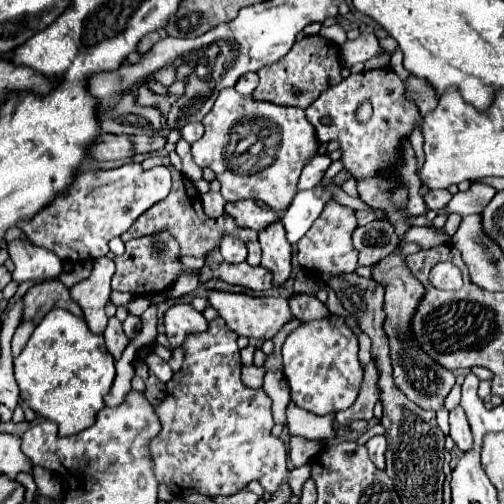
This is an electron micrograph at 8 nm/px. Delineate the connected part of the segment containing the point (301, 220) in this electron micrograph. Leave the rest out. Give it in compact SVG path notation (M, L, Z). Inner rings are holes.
M315 186L313 190L297 192L291 206L287 208L287 212L281 218L285 232L287 232L287 240L291 244L297 244L307 234L307 230L317 220L317 216L323 212L327 202L331 202L333 198L335 198L333 192L329 192L323 186Z

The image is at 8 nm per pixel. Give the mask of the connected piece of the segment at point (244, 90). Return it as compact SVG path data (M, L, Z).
M249 72L239 78L239 82L235 84L235 90L239 94L253 94L253 90L257 88L257 82L259 82L259 76L255 72Z

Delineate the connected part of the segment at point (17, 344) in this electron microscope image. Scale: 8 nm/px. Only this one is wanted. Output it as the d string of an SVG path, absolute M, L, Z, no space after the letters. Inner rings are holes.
M31 320L21 322L21 326L17 328L17 332L15 332L15 336L13 336L13 356L19 356L19 352L21 352L23 346L27 344L29 336L33 334L33 330L35 330L35 322L31 322Z

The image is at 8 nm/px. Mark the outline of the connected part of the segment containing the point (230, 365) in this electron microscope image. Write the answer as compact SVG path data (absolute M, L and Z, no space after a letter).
M223 318L209 322L209 330L187 336L183 368L167 382L167 396L155 408L163 430L151 442L155 476L167 484L175 496L189 494L229 496L245 488L251 480L259 480L265 492L275 492L283 478L289 480L297 498L305 480L309 480L309 464L287 470L287 450L279 438L271 434L275 426L271 414L271 398L263 390L247 388L241 382L241 356L237 334L227 328Z

